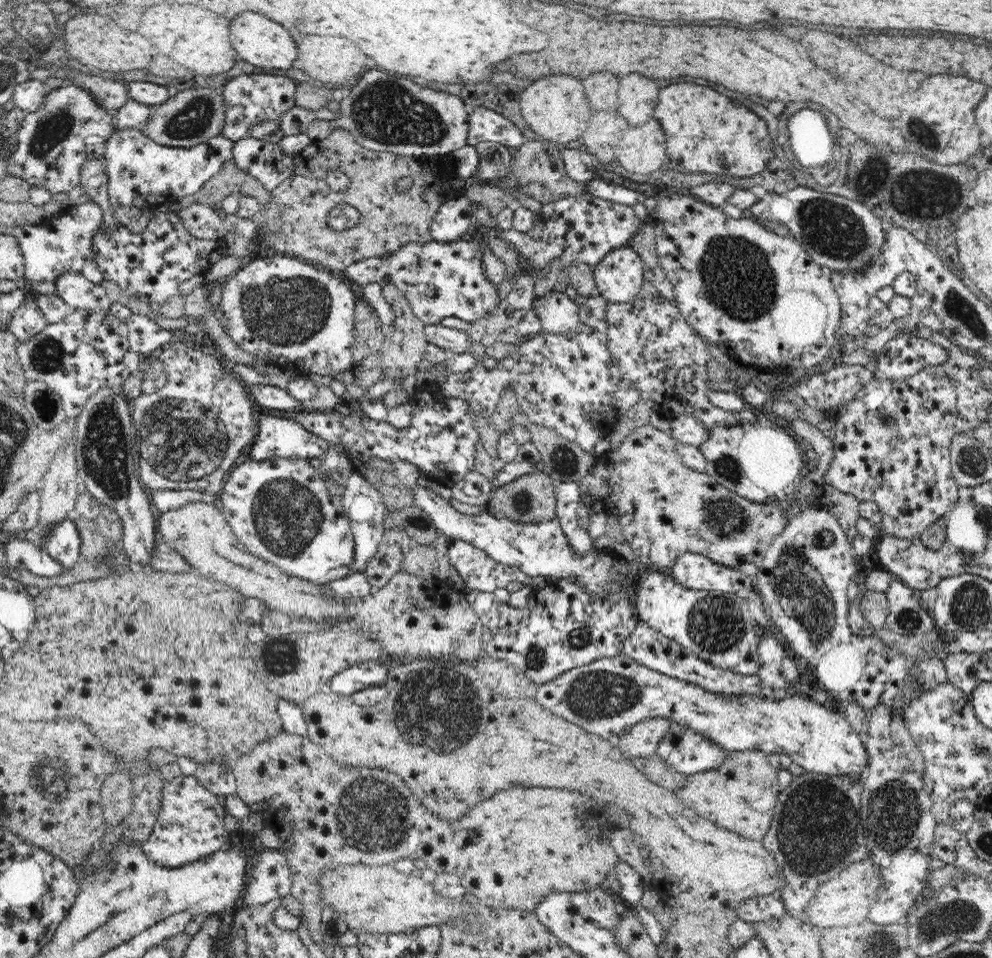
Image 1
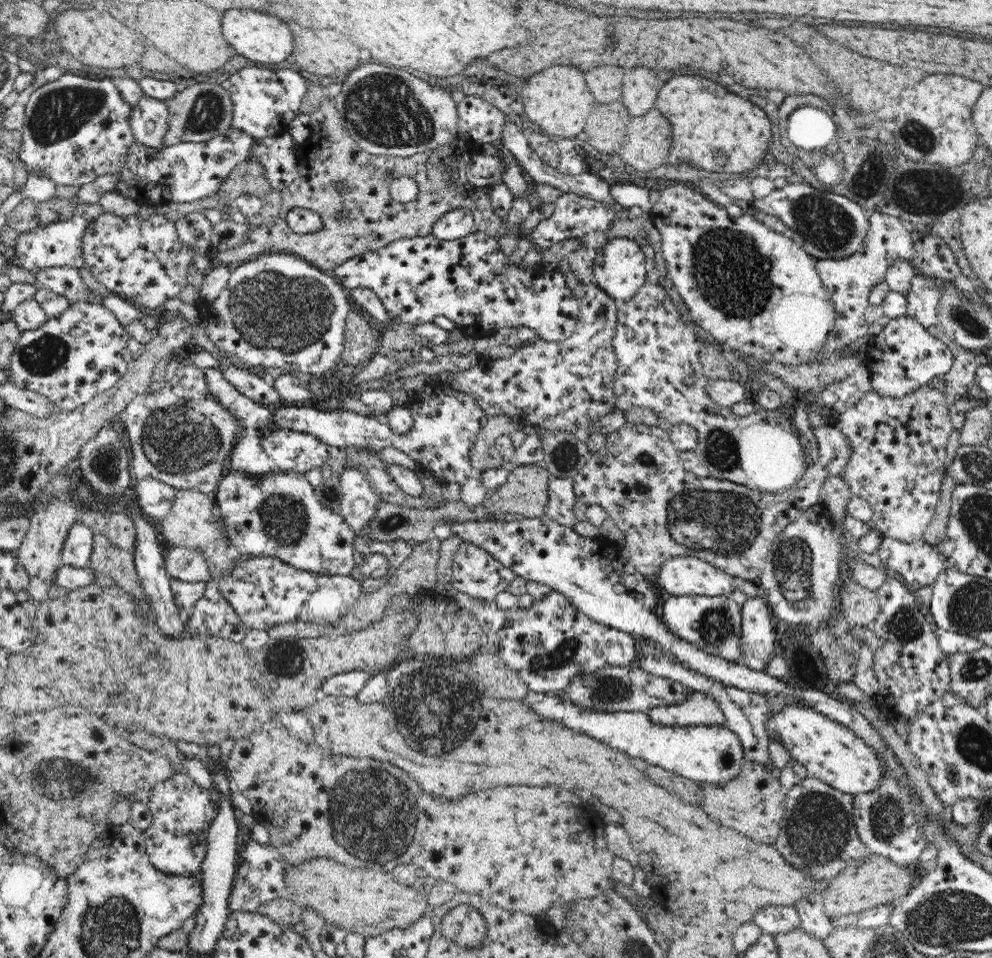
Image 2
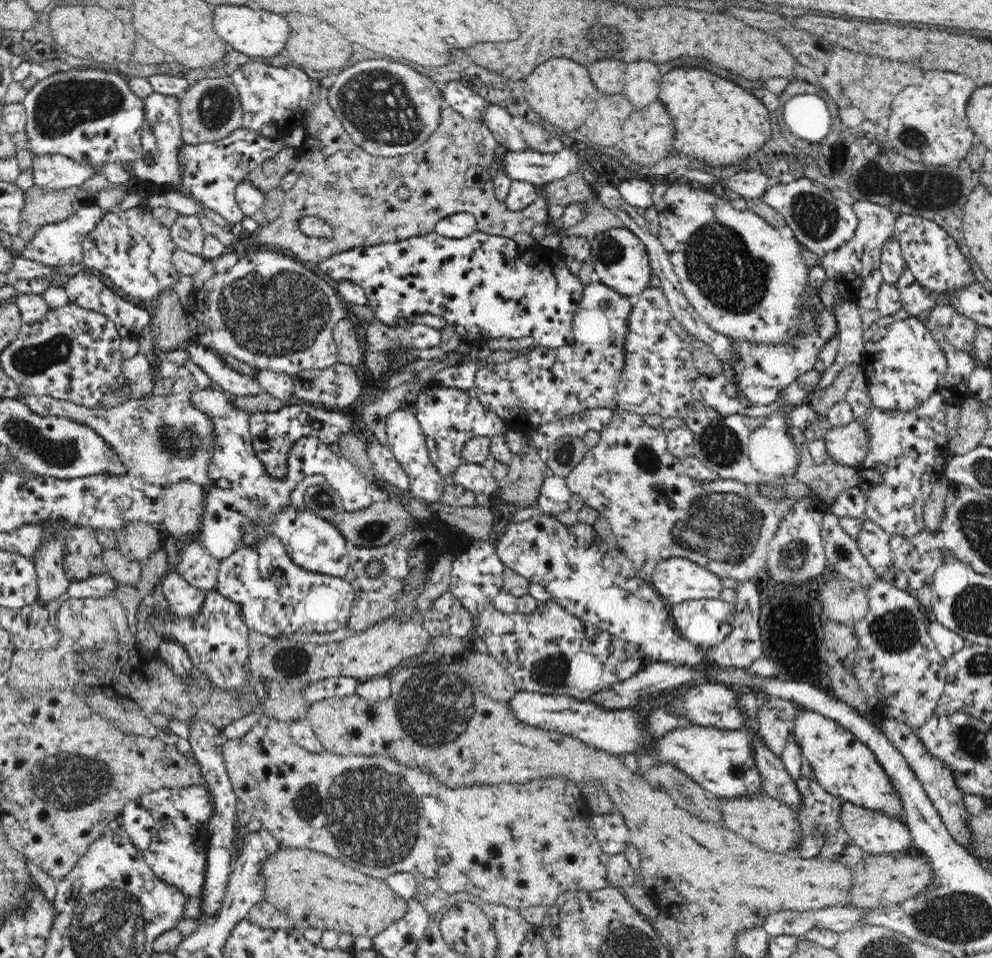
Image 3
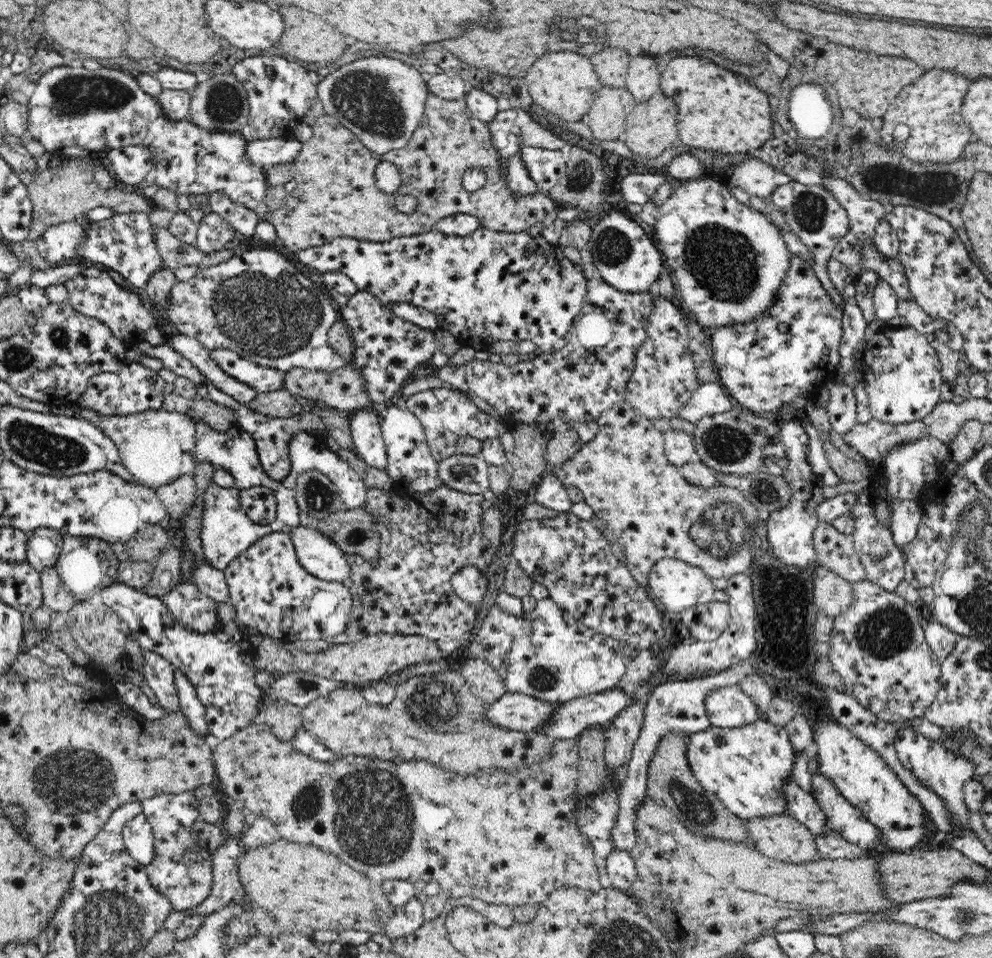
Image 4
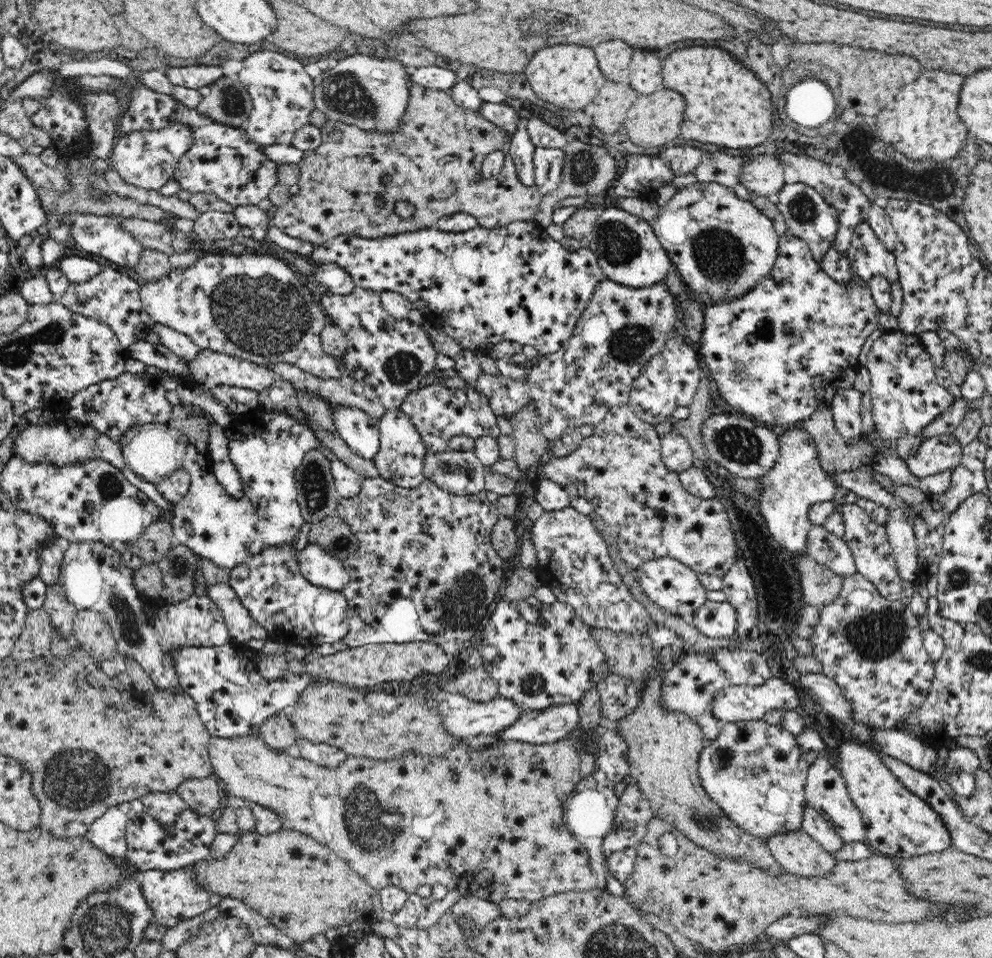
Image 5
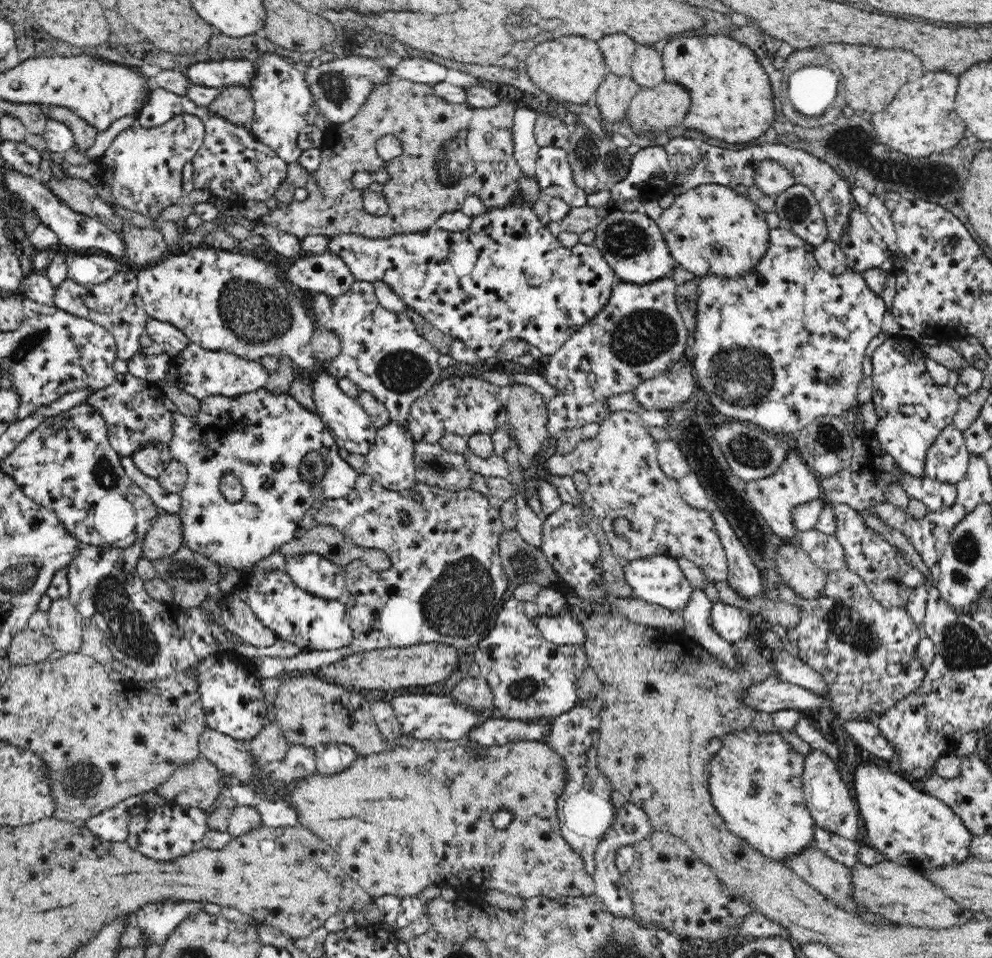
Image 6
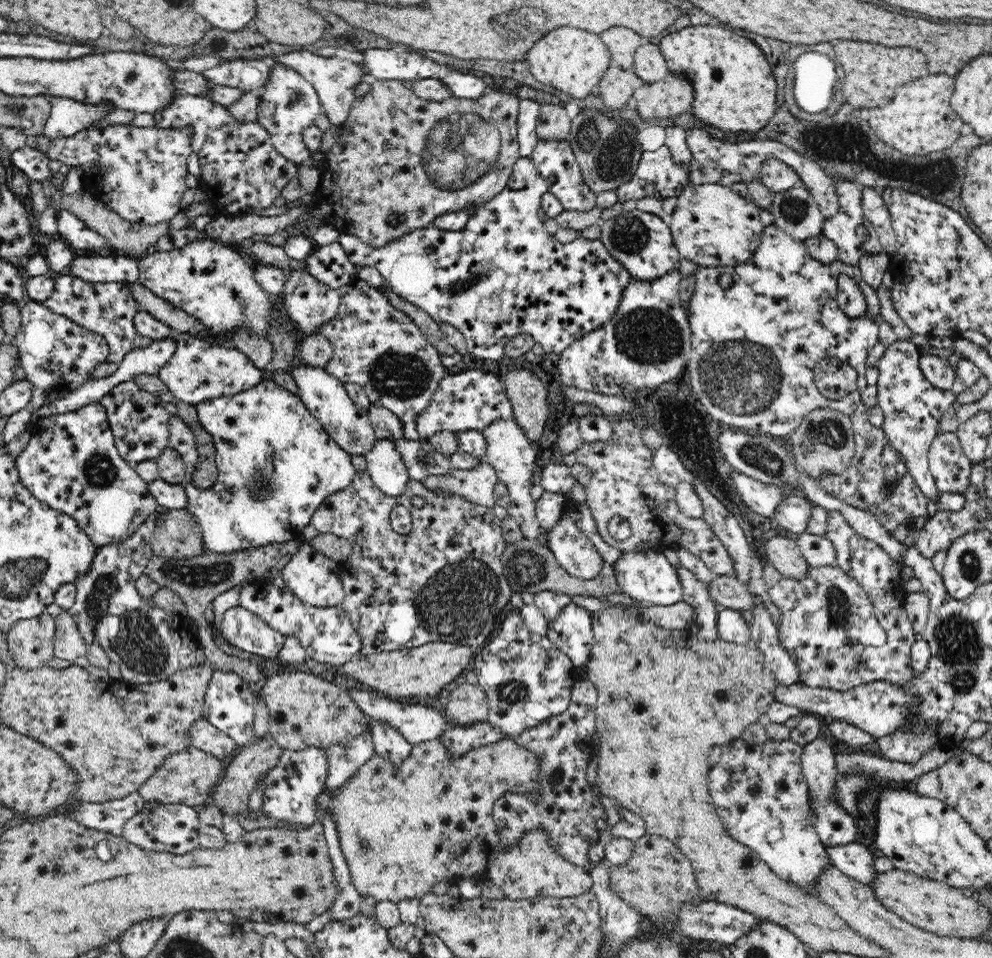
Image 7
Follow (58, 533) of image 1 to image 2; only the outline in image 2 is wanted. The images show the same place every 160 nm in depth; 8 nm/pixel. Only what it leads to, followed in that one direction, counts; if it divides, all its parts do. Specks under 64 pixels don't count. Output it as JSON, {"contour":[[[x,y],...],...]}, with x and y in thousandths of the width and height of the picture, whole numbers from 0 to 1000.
{"contour":[[[81,542],[69,551],[69,557],[63,570],[63,587],[73,589],[73,593],[83,593],[90,589],[93,578],[94,553],[89,551]]]}

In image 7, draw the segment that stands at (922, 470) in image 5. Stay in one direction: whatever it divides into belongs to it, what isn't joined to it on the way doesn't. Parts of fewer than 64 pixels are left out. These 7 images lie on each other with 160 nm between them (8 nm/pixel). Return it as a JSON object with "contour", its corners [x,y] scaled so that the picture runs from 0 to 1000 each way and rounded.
{"contour":[[[947,452],[936,466],[936,490],[947,514],[972,514],[981,482],[972,474],[964,452]]]}

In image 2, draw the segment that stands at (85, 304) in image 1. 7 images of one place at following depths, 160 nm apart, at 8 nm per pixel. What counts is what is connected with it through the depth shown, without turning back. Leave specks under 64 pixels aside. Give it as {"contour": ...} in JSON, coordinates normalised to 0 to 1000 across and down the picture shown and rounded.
{"contour":[[[45,280],[36,285],[35,288],[40,299],[47,300],[49,303],[65,309],[72,317],[87,315],[103,318],[103,313],[105,313],[105,310],[87,299],[78,280]]]}

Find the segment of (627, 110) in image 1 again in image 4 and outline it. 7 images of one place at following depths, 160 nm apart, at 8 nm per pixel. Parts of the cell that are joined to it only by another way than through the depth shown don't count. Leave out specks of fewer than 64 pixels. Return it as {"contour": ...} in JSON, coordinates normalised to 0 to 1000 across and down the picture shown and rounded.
{"contour":[[[649,57],[635,59],[631,91],[641,108],[653,106],[665,95],[665,81],[666,75],[659,61]]]}

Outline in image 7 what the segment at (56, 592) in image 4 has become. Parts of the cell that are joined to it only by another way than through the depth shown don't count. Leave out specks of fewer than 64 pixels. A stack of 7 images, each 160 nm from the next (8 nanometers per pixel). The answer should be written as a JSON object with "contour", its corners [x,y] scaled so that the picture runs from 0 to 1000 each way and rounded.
{"contour":[[[63,636],[63,639],[53,646],[55,658],[53,682],[55,685],[66,687],[72,693],[85,696],[97,708],[110,710],[112,707],[109,698],[103,699],[89,691],[87,687],[88,673],[70,638]]]}

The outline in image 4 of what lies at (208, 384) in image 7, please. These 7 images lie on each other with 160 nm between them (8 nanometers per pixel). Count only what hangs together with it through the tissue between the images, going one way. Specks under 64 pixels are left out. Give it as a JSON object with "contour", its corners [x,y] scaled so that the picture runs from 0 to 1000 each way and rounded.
{"contour":[[[219,364],[212,366],[212,371],[228,390],[242,399],[247,399],[250,403],[257,405],[260,410],[269,410],[287,405],[287,389],[285,388],[258,381],[232,365]]]}

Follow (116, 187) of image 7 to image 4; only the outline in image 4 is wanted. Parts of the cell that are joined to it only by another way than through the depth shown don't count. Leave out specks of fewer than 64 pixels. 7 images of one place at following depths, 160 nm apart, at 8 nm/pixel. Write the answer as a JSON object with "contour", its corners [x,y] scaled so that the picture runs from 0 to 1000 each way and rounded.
{"contour":[[[143,151],[110,157],[107,165],[110,167],[110,176],[116,189],[128,193],[143,190],[155,175],[153,158]]]}

